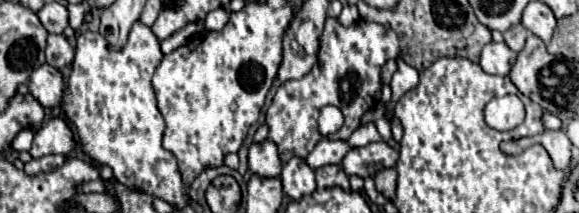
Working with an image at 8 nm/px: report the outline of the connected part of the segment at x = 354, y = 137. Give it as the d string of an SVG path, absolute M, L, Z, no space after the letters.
M372 122L361 124L348 139L351 148L365 146L370 142L380 141L380 137L375 125Z

